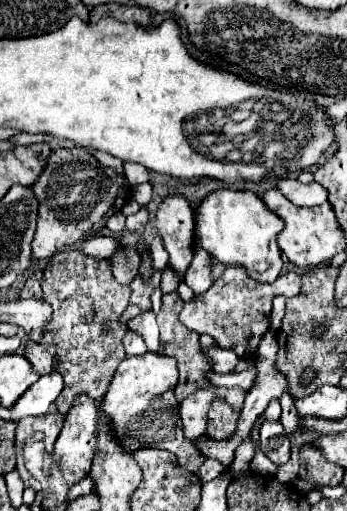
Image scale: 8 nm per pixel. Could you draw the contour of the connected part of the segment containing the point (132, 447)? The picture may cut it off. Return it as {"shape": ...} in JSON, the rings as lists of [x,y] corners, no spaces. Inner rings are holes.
{"shape":[[[150,351],[138,357],[126,357],[116,369],[100,409],[112,417],[114,433],[128,453],[146,447],[166,449],[176,455],[178,465],[198,475],[198,469],[206,461],[206,457],[202,457],[202,453],[198,453],[194,443],[182,435],[182,421],[178,415],[179,403],[174,394],[176,383],[178,383],[178,367],[174,357]],[[120,383],[132,383],[132,385],[120,385]]]}

